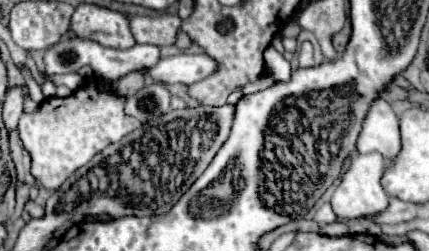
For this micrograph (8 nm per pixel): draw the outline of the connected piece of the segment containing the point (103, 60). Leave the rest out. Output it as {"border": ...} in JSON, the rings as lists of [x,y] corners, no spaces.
{"border":[[[78,36],[60,40],[58,44],[50,46],[50,48],[44,52],[44,64],[46,64],[46,74],[48,74],[48,76],[52,76],[52,74],[78,72],[80,68],[90,66],[96,76],[108,78],[108,80],[118,80],[118,78],[126,76],[128,72],[132,72],[132,70],[136,70],[136,68],[140,68],[140,66],[152,66],[152,64],[158,62],[158,58],[160,58],[158,46],[136,44],[134,48],[118,50],[118,48],[108,48],[108,46],[102,46],[102,44],[94,42],[94,40],[78,38]]]}

